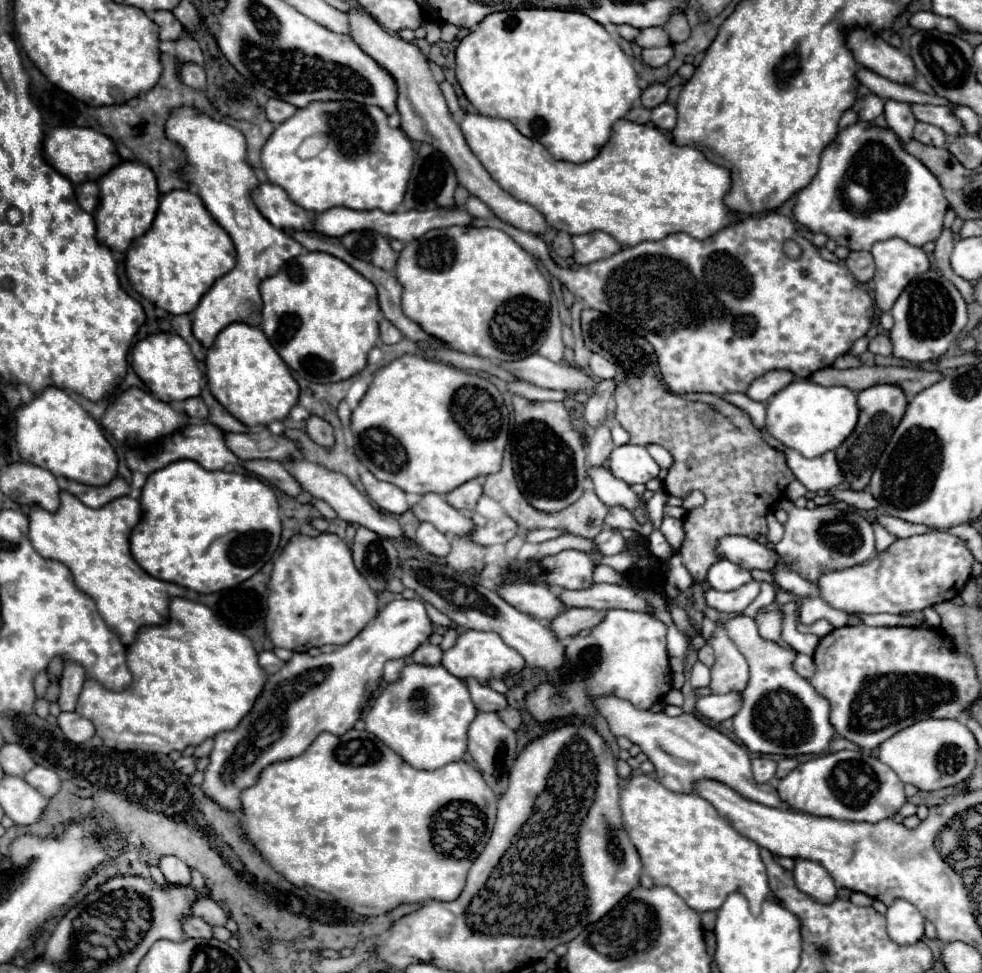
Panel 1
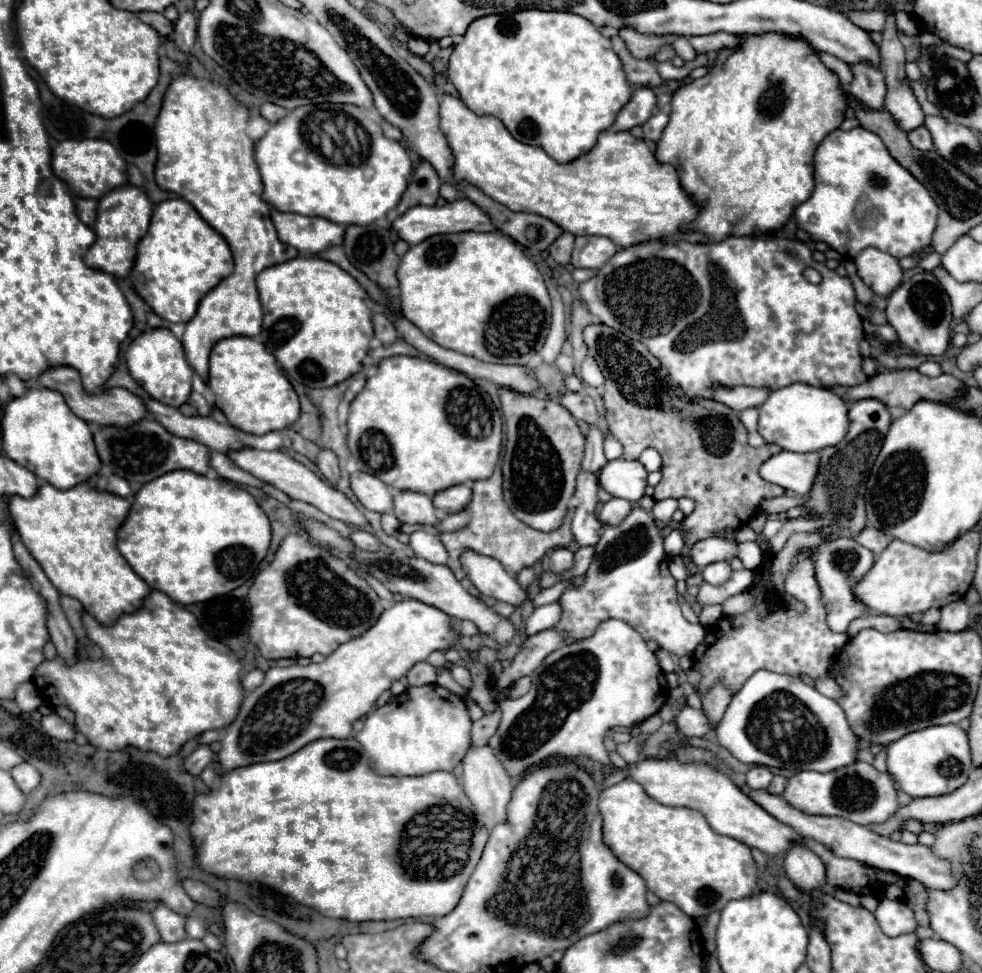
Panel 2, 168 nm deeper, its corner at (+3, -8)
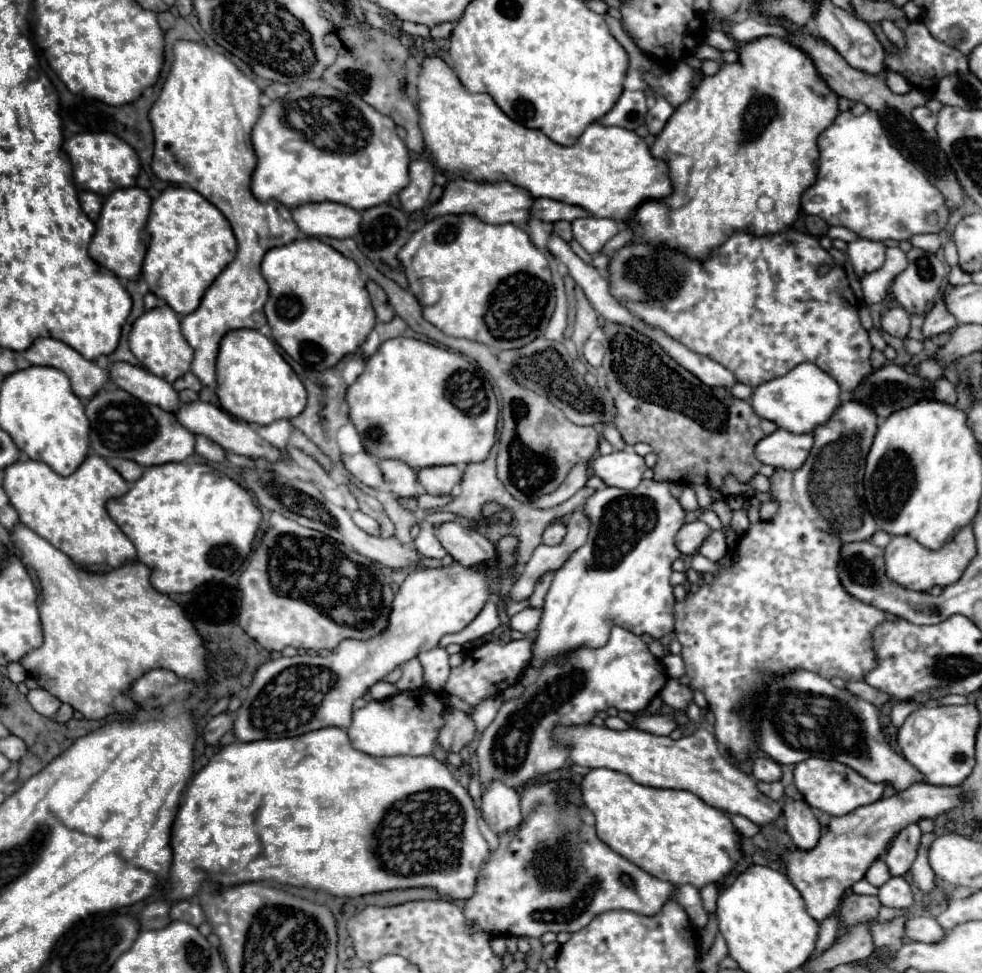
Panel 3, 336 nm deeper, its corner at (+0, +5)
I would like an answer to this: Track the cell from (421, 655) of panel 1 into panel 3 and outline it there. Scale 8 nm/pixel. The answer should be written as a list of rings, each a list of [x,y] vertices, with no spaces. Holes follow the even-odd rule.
[[[415,657],[403,665],[403,677],[397,681],[397,691],[413,691],[419,687],[423,687],[423,665]]]

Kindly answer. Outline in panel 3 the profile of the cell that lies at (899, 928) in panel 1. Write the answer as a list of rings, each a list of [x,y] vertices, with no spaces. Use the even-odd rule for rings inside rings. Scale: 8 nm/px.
[[[891,877],[885,885],[879,887],[879,901],[885,907],[893,909],[909,909],[913,905],[911,885],[903,877]]]

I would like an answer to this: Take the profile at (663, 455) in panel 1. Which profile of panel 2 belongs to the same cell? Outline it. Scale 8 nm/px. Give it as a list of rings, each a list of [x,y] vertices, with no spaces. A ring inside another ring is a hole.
[[[652,448],[644,450],[644,452],[640,454],[638,462],[640,462],[640,464],[642,464],[642,466],[648,470],[648,472],[660,470],[660,466],[662,466],[662,458],[660,458],[660,454],[658,454],[656,450],[652,450]]]

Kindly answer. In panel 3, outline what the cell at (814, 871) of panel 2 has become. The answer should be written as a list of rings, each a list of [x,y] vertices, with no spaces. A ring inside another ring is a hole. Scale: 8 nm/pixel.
[[[787,797],[783,803],[785,829],[793,839],[793,845],[801,851],[811,851],[821,839],[821,823],[813,809],[801,797]]]

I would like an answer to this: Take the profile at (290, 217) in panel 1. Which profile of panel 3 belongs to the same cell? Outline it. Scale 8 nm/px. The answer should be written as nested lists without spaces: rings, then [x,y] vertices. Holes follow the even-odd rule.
[[[307,203],[293,209],[293,221],[305,237],[353,237],[359,231],[361,213],[341,203]]]

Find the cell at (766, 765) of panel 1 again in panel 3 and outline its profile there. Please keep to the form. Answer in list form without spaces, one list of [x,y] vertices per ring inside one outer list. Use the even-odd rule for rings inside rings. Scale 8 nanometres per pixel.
[[[757,757],[753,761],[753,777],[757,781],[779,781],[781,779],[781,767],[769,757]]]

